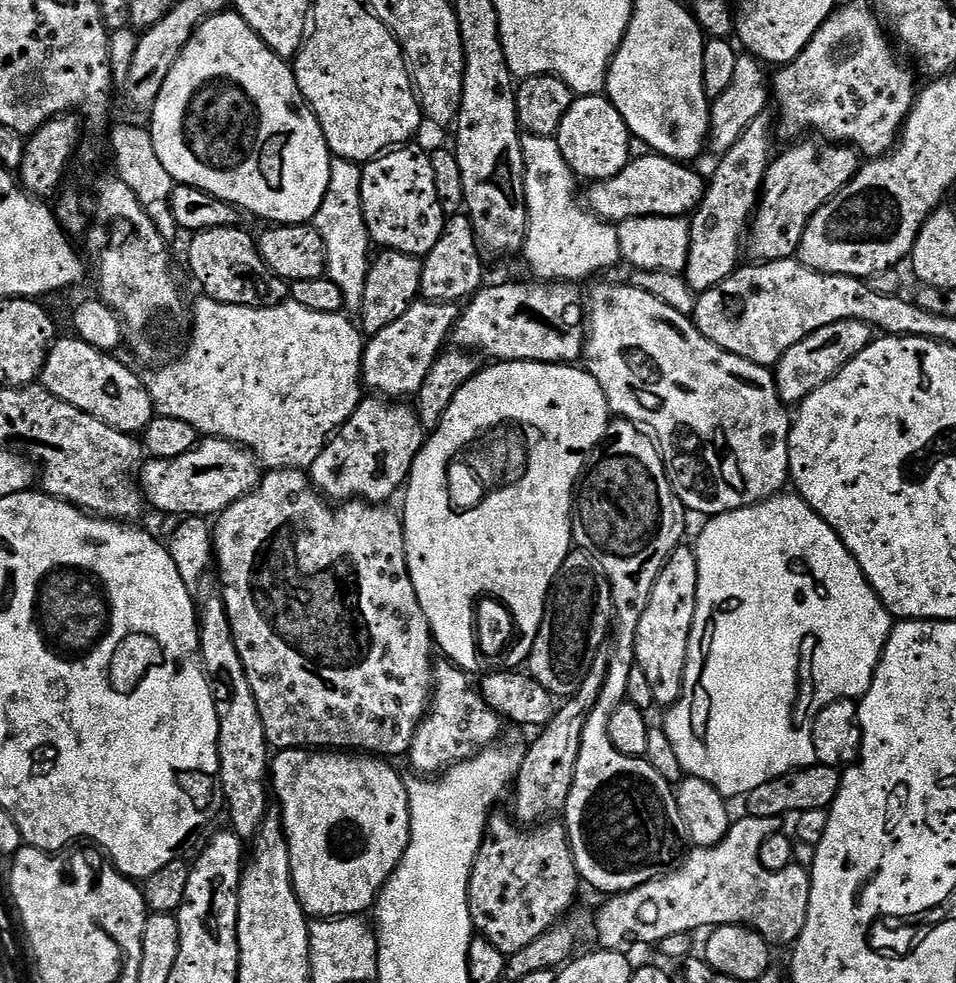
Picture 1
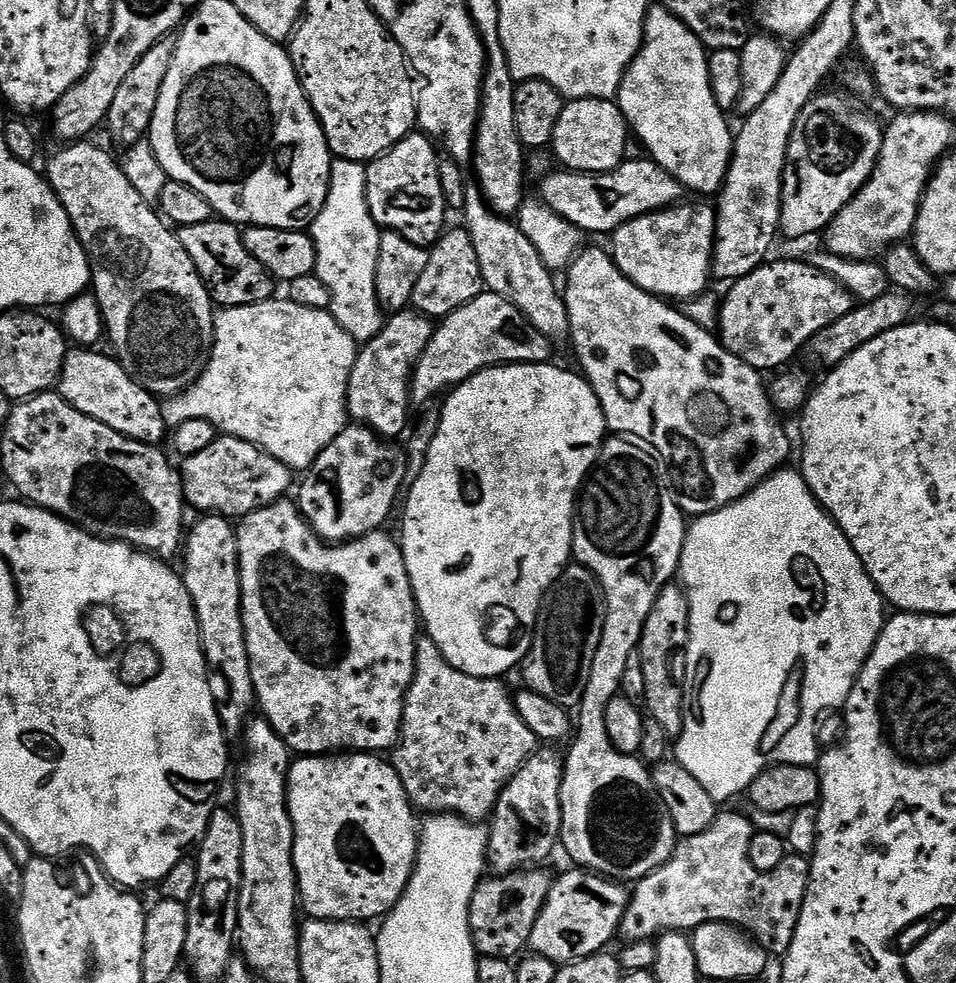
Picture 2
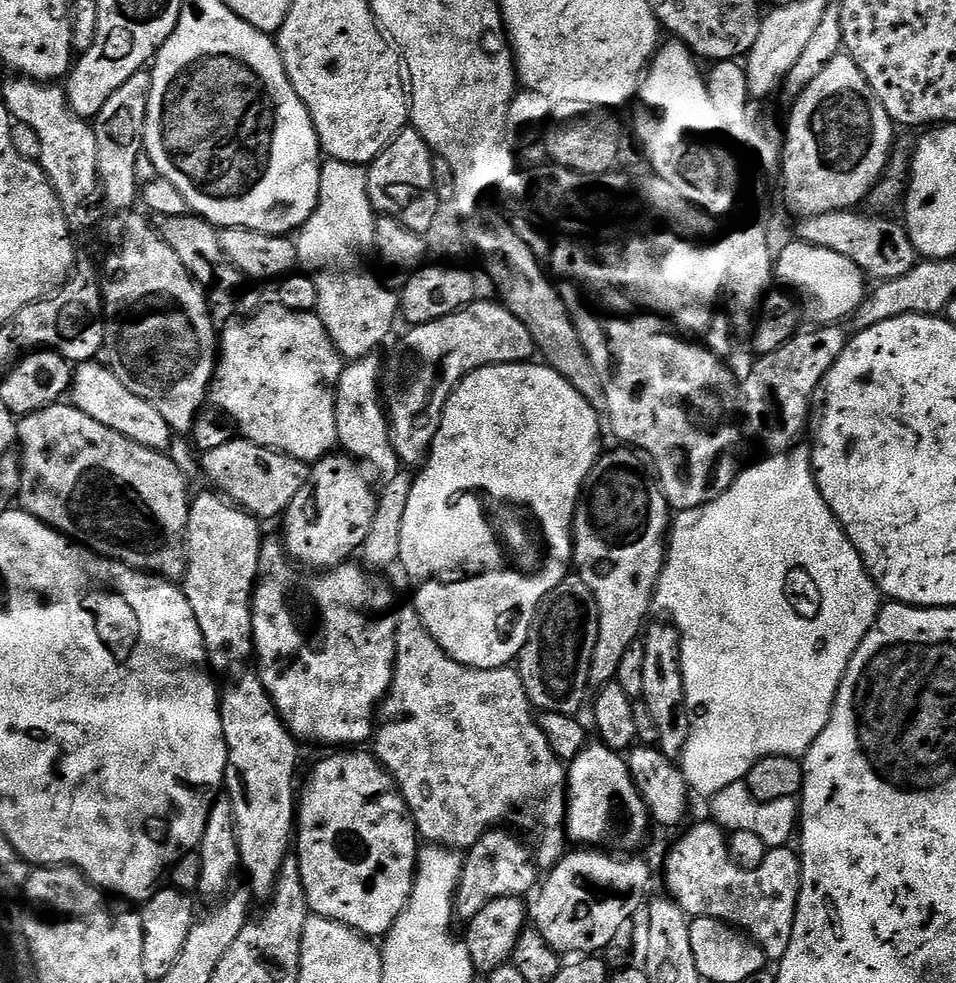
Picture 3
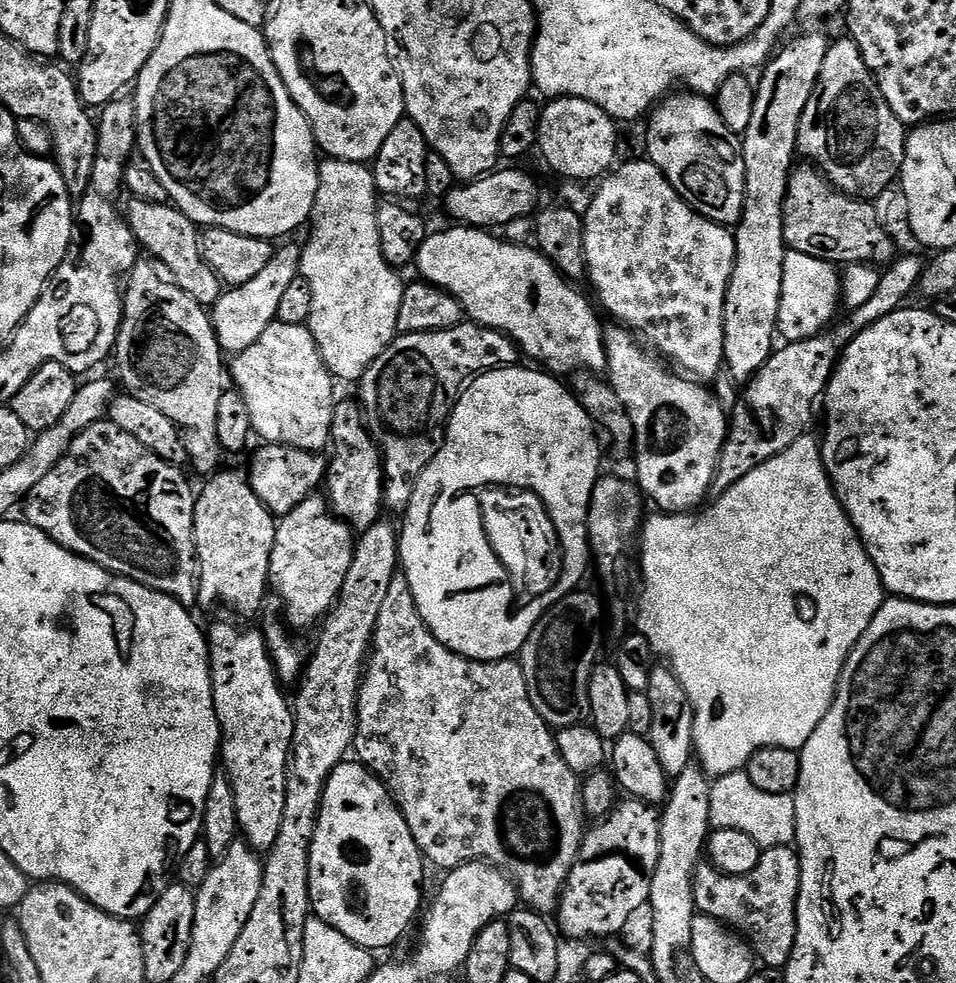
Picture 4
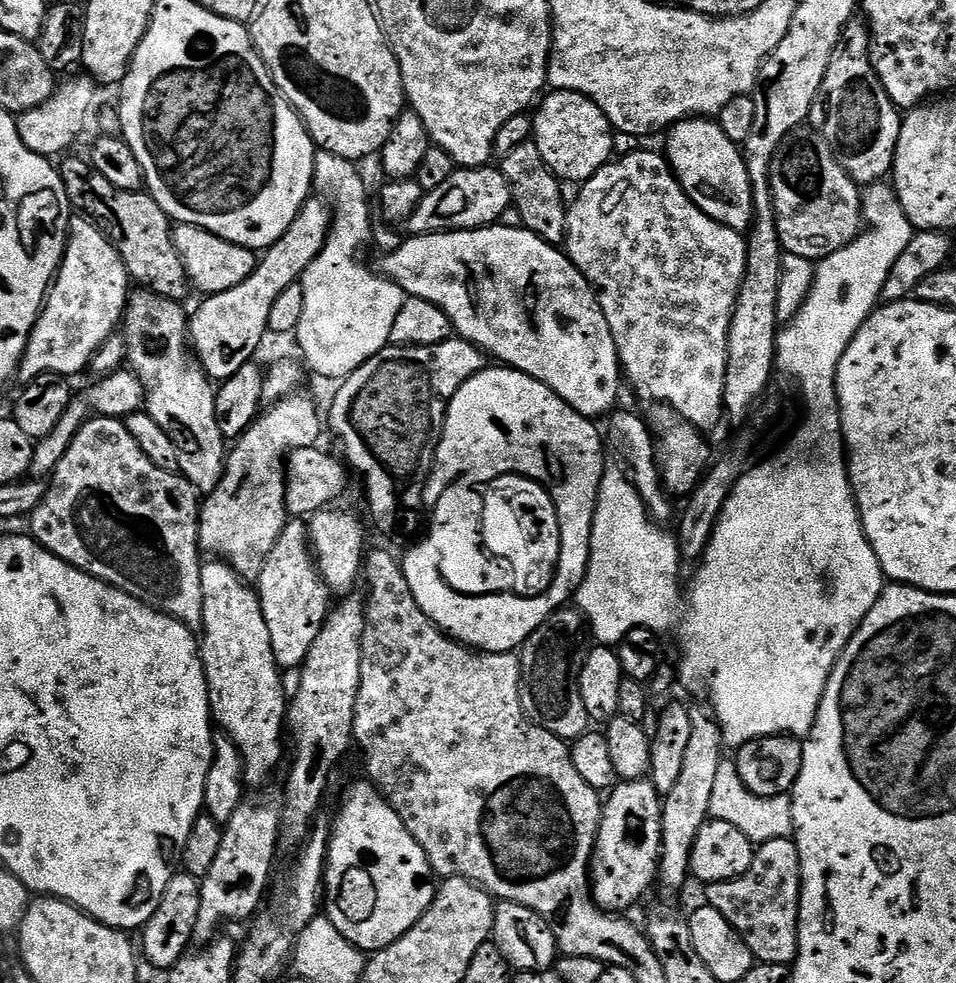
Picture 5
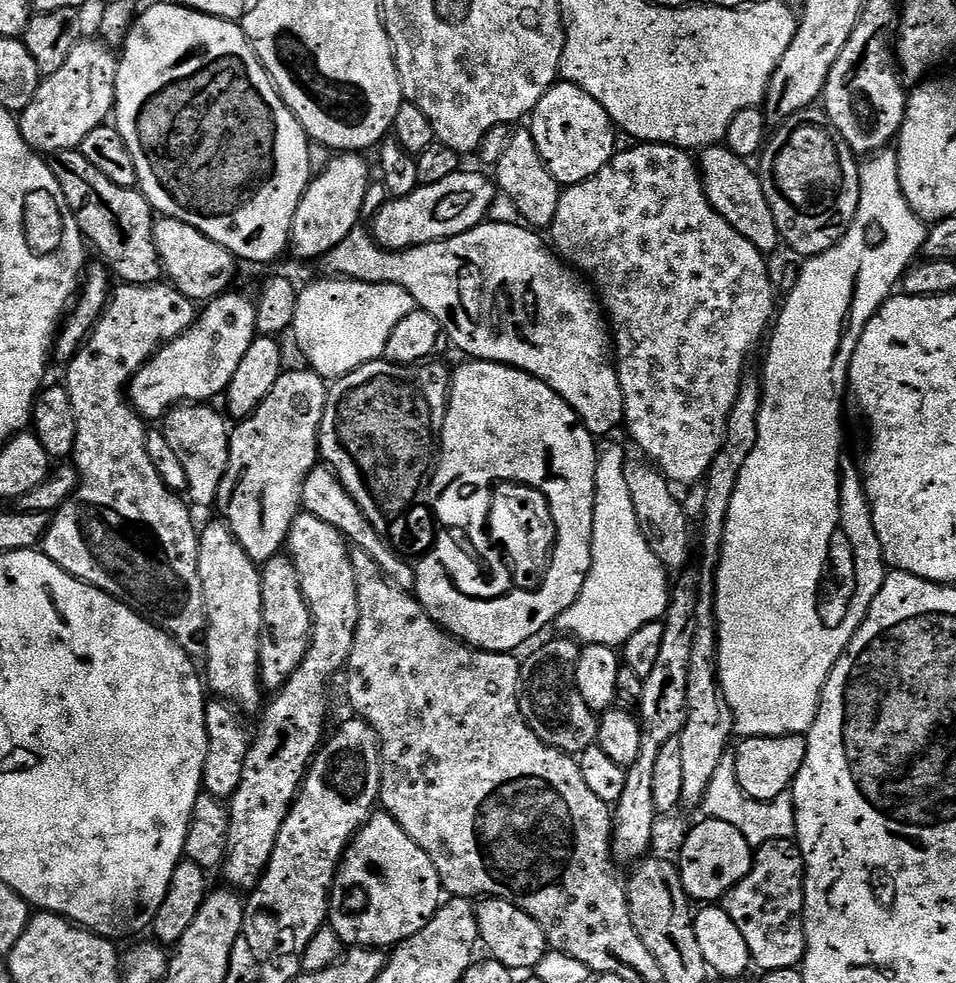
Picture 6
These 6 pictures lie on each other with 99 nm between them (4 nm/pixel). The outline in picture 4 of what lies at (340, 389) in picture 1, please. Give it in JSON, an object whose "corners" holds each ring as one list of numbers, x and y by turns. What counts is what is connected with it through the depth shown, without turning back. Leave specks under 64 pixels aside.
{"corners":[[268,324,254,346,246,346,246,350,231,357,230,380,236,383,235,391,246,398,252,431,261,436,261,441,317,454,329,447,334,377,324,364,307,324]]}

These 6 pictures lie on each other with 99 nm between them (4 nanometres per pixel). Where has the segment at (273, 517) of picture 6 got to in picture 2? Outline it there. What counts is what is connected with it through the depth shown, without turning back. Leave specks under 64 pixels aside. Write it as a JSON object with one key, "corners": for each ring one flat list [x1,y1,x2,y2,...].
{"corners":[[204,514,199,519,193,528,191,525,186,536,182,575,198,618,200,645,204,651,204,661,208,663,210,694,214,694,218,718,225,733,235,738,243,733,257,707,256,687,250,678,250,658,242,622,236,529,231,519,219,514]]}

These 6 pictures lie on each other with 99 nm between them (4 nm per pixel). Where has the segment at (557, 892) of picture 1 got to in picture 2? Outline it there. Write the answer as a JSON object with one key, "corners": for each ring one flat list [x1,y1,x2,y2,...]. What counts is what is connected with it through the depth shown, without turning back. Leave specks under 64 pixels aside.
{"corners":[[532,866,527,870,493,875,493,880,481,879,468,911,472,941,480,956,506,960,519,957,528,948,534,922,538,922,538,914,552,889,553,877,547,876,543,870,543,867]]}

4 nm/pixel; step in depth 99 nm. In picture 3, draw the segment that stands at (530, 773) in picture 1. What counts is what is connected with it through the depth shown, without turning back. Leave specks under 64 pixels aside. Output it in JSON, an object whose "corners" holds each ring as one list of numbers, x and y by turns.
{"corners":[[488,830,481,835,477,844,472,845,464,863,464,873,460,879,460,891,456,894,456,916,467,922,474,918,491,900,503,896,527,897,527,892,537,887,538,864,534,852,516,836,508,832]]}

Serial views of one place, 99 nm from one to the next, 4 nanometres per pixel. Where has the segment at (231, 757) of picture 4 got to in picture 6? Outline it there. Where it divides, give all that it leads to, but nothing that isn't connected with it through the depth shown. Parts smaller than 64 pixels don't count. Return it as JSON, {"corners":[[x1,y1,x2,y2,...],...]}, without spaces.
{"corners":[[215,522,199,533,198,574,202,578,202,598,208,615,206,684,217,697,235,706,241,713,259,713,262,708,260,683,260,635,262,618,261,569,249,558,234,538,228,525]]}

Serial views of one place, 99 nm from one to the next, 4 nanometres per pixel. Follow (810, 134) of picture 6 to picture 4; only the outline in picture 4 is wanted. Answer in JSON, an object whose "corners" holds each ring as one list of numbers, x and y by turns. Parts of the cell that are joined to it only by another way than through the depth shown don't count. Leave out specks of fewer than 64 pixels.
{"corners":[[800,163,788,175,784,203,785,245,793,252,810,254,819,260,829,260,837,266,869,262,876,266,891,264,898,249,876,213,876,208,872,205,875,203,833,188,832,181,823,171,817,170,811,163]]}

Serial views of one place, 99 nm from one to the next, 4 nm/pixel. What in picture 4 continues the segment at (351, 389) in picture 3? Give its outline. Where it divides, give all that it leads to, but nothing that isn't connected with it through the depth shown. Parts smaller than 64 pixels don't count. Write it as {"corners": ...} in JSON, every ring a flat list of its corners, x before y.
{"corners":[[344,400,332,410,332,439,330,441,330,471,326,476,326,499,333,512,345,520,353,533,370,530,381,519,384,503,384,465,380,449,368,434,364,413,357,401]]}

